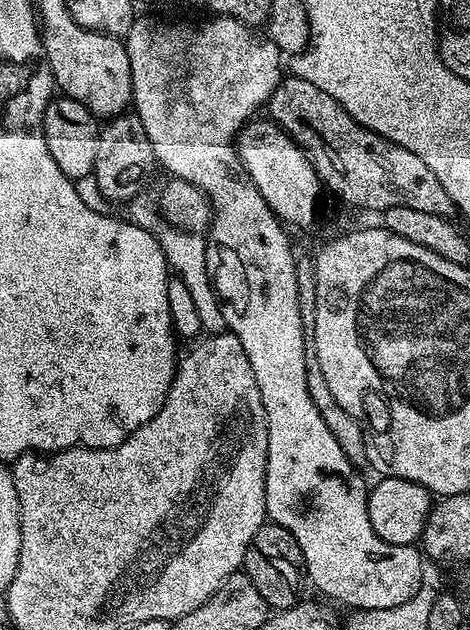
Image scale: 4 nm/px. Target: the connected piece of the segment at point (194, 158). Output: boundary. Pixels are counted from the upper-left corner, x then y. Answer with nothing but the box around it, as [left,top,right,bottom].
[123,16,425,610]

